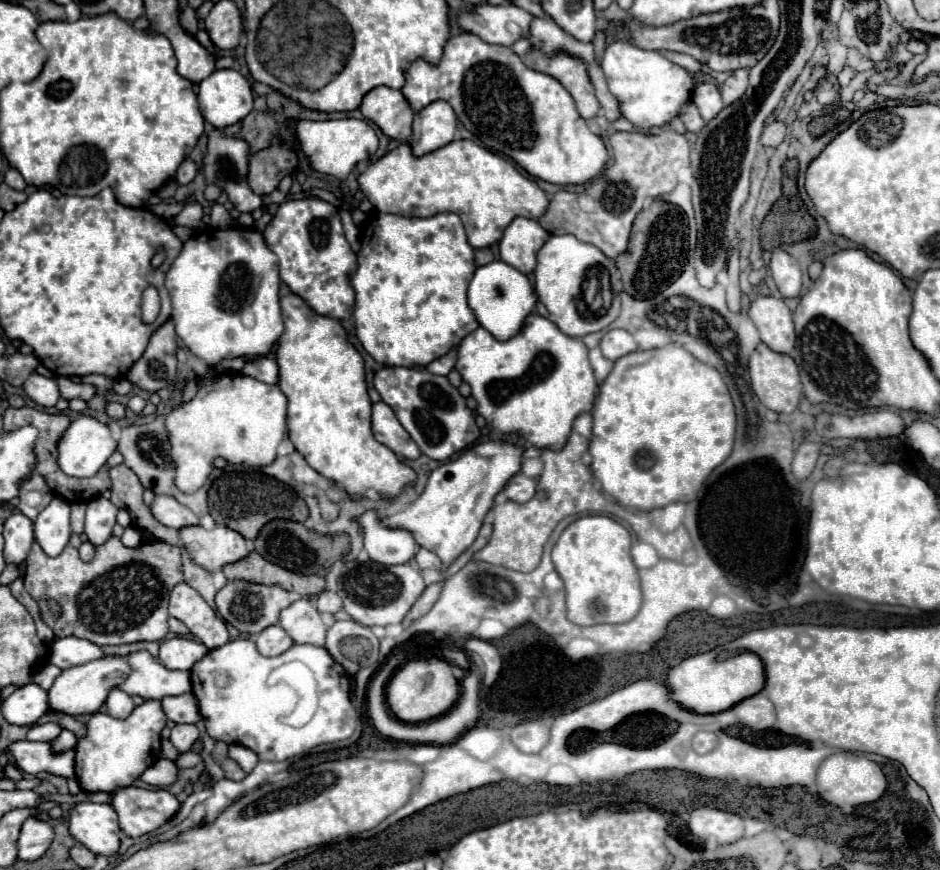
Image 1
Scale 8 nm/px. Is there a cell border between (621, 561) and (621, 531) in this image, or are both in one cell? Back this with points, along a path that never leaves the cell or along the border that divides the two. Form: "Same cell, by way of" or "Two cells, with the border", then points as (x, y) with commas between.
Same cell, by way of (613, 549)

